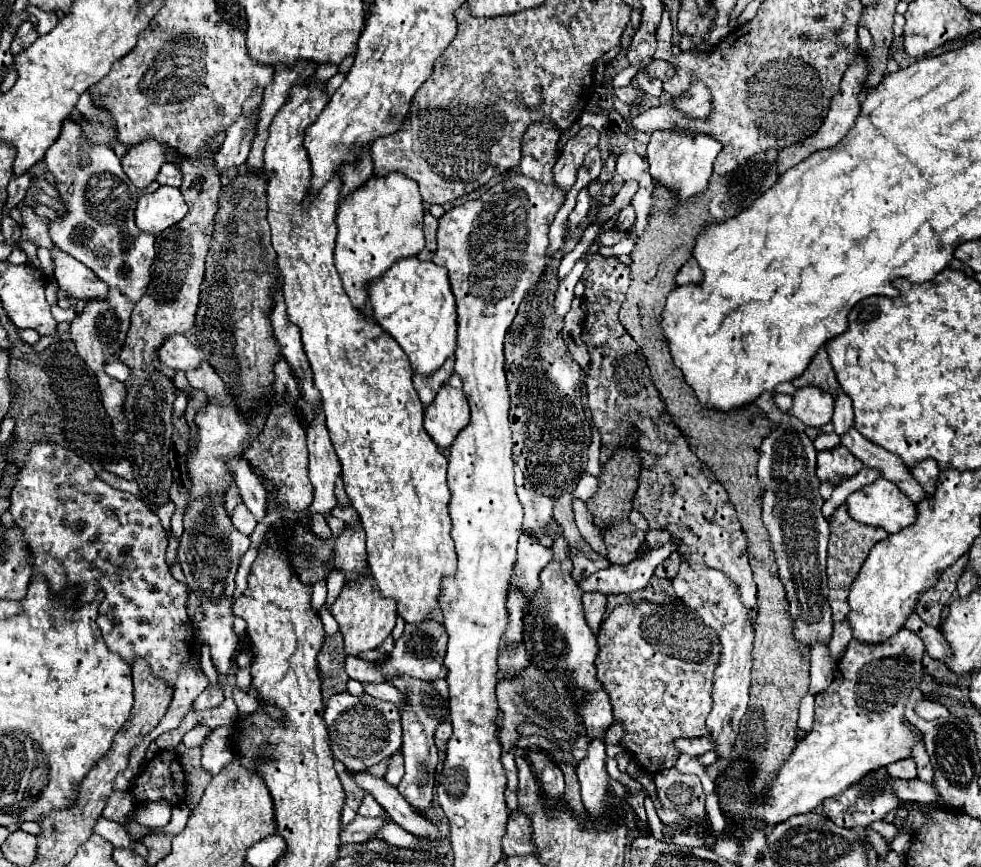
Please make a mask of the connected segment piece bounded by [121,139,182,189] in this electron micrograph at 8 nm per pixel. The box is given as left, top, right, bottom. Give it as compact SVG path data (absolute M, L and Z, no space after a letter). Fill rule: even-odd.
M155 139L133 145L129 153L121 159L123 171L137 189L145 189L151 181L155 181L161 165L166 161L180 164L182 156L175 154L163 143L157 143Z

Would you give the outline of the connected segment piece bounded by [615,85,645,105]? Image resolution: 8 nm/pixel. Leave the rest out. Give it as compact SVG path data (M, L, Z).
M627 85L627 87L621 87L621 89L615 89L615 95L617 95L621 101L629 103L629 105L631 105L635 99L641 99L641 103L645 103L645 95L641 97L639 91L637 91L633 85Z

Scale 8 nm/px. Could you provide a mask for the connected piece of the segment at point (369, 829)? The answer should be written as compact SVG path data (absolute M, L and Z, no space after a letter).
M357 814L349 825L342 825L341 841L343 843L365 843L377 837L379 829L387 823L387 817L366 818Z

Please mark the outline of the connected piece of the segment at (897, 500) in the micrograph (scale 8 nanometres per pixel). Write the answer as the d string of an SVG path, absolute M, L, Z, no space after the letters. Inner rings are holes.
M877 479L851 493L847 507L855 521L883 527L887 533L897 533L917 519L917 505L887 479Z

